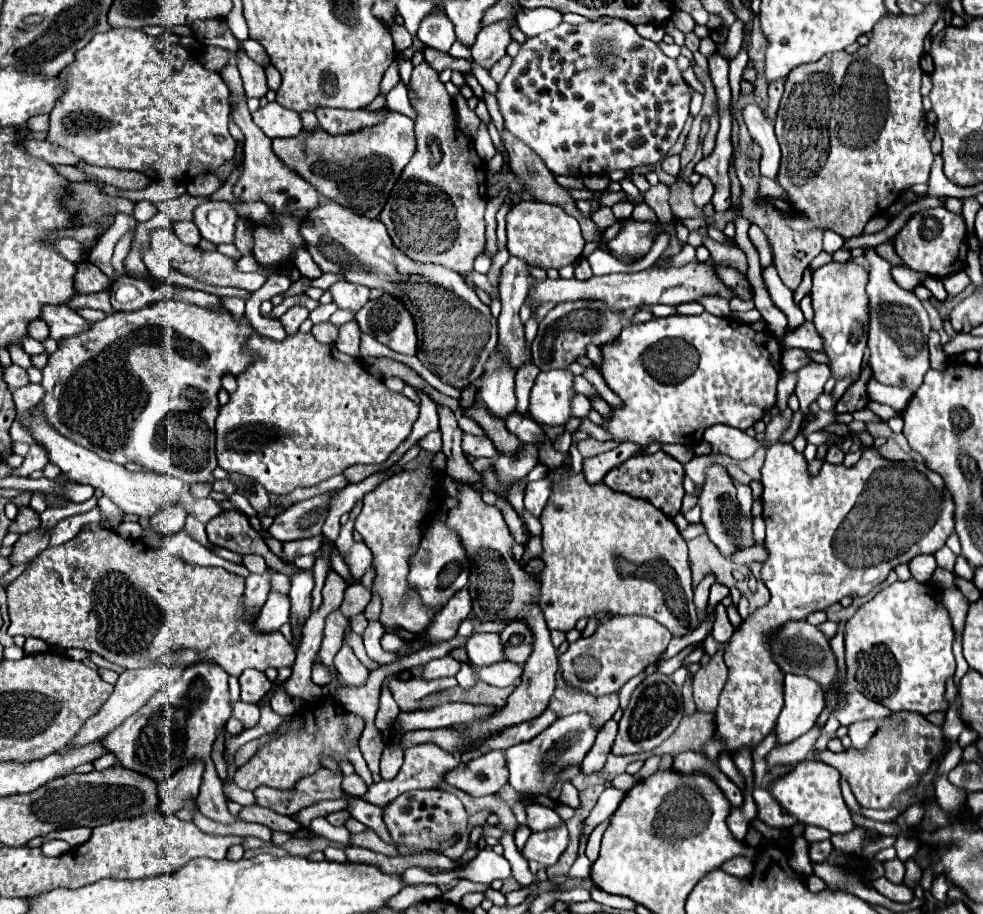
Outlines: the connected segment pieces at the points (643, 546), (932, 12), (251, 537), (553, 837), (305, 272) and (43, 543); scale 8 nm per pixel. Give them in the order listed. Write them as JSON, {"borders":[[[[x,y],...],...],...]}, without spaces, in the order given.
{"borders":[[[[562,465],[560,469],[548,473],[548,477],[552,477],[552,495],[540,515],[540,537],[544,549],[540,559],[546,567],[538,575],[538,607],[542,609],[546,625],[550,629],[568,633],[576,627],[578,619],[606,613],[654,617],[674,635],[686,635],[688,631],[694,631],[698,627],[698,617],[692,603],[688,547],[674,521],[646,499],[612,491],[604,483],[590,485],[582,473],[568,477],[566,467],[568,465]]],[[[926,5],[924,15],[916,17],[888,15],[888,19],[872,31],[870,43],[856,53],[832,53],[816,63],[792,69],[774,121],[776,137],[782,147],[780,171],[774,181],[786,191],[786,201],[794,207],[794,215],[788,217],[794,231],[806,233],[820,229],[834,231],[844,239],[858,237],[872,217],[882,215],[900,199],[902,191],[928,181],[934,155],[924,135],[928,123],[920,95],[920,59],[924,53],[924,39],[940,15],[940,7],[934,5]]],[[[224,511],[222,515],[218,515],[206,525],[206,533],[208,533],[208,541],[216,547],[224,547],[240,555],[248,555],[248,553],[262,555],[268,567],[274,567],[276,571],[286,575],[292,575],[292,571],[298,571],[292,565],[284,565],[268,549],[264,539],[250,527],[248,517],[240,511]]],[[[566,825],[548,829],[548,831],[540,831],[540,833],[532,833],[530,839],[526,841],[524,857],[540,863],[542,867],[550,867],[560,859],[568,843],[569,832]]],[[[298,249],[298,251],[296,251],[294,265],[296,265],[296,269],[300,271],[300,275],[302,275],[302,277],[308,277],[308,279],[318,279],[318,277],[322,275],[320,267],[316,267],[316,263],[310,259],[308,251],[304,251],[304,249]]],[[[44,527],[22,535],[18,539],[18,543],[14,545],[14,553],[12,553],[12,557],[8,557],[8,561],[12,565],[20,565],[24,561],[34,559],[40,551],[44,551],[48,547],[48,539],[50,539],[50,531]]]]}

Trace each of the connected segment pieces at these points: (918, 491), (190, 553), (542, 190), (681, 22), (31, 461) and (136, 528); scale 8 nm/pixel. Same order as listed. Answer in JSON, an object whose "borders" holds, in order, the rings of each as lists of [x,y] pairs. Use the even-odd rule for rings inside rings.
{"borders":[[[[774,443],[766,449],[766,461],[764,461],[764,467],[762,467],[762,485],[764,485],[764,493],[762,493],[762,505],[764,505],[764,521],[766,521],[766,549],[768,549],[768,559],[764,561],[762,565],[762,581],[766,583],[768,591],[770,591],[770,601],[756,609],[732,635],[732,639],[728,641],[726,649],[724,649],[724,663],[728,665],[728,681],[722,689],[722,695],[720,695],[720,703],[716,707],[716,713],[714,713],[714,721],[716,721],[716,731],[712,735],[712,739],[702,747],[702,753],[716,765],[718,763],[718,755],[722,751],[726,751],[728,755],[734,755],[736,751],[740,749],[754,749],[766,735],[770,735],[774,731],[774,725],[776,725],[776,719],[782,711],[782,699],[784,699],[784,673],[782,669],[778,667],[778,663],[774,661],[774,657],[770,655],[770,637],[782,627],[786,625],[788,621],[802,621],[806,619],[810,613],[814,611],[822,611],[834,603],[838,603],[842,597],[864,597],[868,595],[876,585],[880,585],[888,573],[900,565],[900,563],[910,563],[916,555],[922,555],[922,553],[936,553],[940,547],[944,547],[946,539],[954,533],[954,499],[950,495],[950,491],[946,489],[942,477],[938,473],[934,473],[932,469],[928,469],[924,463],[916,463],[916,461],[890,461],[890,459],[884,459],[876,447],[870,447],[862,453],[862,459],[854,465],[854,467],[844,467],[844,465],[832,465],[832,463],[824,463],[820,473],[816,477],[810,477],[808,475],[808,462],[806,461],[802,453],[796,453],[794,447],[790,443]],[[876,473],[876,499],[864,499],[862,503],[862,517],[850,517],[850,511],[852,507],[856,505],[856,499],[860,497],[860,491],[866,489],[866,483],[868,479]]],[[[180,529],[178,533],[174,533],[170,537],[170,553],[180,557],[186,563],[196,563],[199,566],[217,566],[223,567],[231,573],[247,578],[250,572],[244,565],[236,565],[218,557],[216,553],[208,551],[206,547],[202,547],[198,541],[194,541],[184,529]]],[[[506,129],[502,131],[502,143],[504,143],[504,147],[506,147],[506,151],[508,151],[508,155],[510,155],[510,167],[512,167],[512,171],[526,183],[526,187],[528,187],[528,191],[538,199],[538,201],[546,201],[546,203],[556,203],[556,205],[562,205],[564,210],[570,214],[574,215],[578,222],[580,223],[580,227],[582,230],[582,235],[586,241],[596,241],[602,233],[600,231],[596,231],[596,227],[594,227],[594,221],[592,219],[582,219],[582,215],[580,215],[580,211],[578,211],[578,207],[576,207],[576,203],[572,201],[572,197],[568,195],[568,191],[564,189],[564,187],[560,187],[556,181],[554,181],[554,175],[548,171],[548,167],[544,165],[544,161],[526,145],[526,143],[522,143],[520,139],[516,139],[512,133],[508,133]]],[[[676,11],[672,15],[672,23],[682,31],[682,33],[690,33],[694,29],[694,19],[688,15],[688,13],[682,13],[682,11]]],[[[30,445],[22,467],[16,469],[16,475],[28,477],[32,471],[42,471],[46,465],[48,465],[48,459],[44,459],[44,451],[40,451],[40,447],[36,445]]],[[[124,521],[118,529],[118,535],[122,535],[124,539],[138,539],[140,533],[142,533],[140,525],[138,523],[128,523],[128,521]]]]}

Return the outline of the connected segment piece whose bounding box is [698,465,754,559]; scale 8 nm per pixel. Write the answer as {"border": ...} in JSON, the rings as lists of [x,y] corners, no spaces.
{"border":[[[712,465],[706,473],[706,481],[702,485],[702,493],[698,497],[698,505],[702,507],[702,523],[706,527],[706,533],[710,537],[710,541],[718,547],[718,551],[730,559],[736,551],[744,549],[744,547],[752,547],[754,545],[754,537],[752,537],[752,519],[742,521],[740,517],[740,505],[736,499],[736,487],[732,485],[728,473],[724,467],[720,465]]]}

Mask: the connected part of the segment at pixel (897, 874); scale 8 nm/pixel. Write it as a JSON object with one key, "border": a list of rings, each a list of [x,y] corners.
{"border":[[[894,859],[894,861],[886,861],[884,863],[886,867],[886,879],[892,881],[892,883],[902,883],[904,881],[904,863],[900,859]]]}

